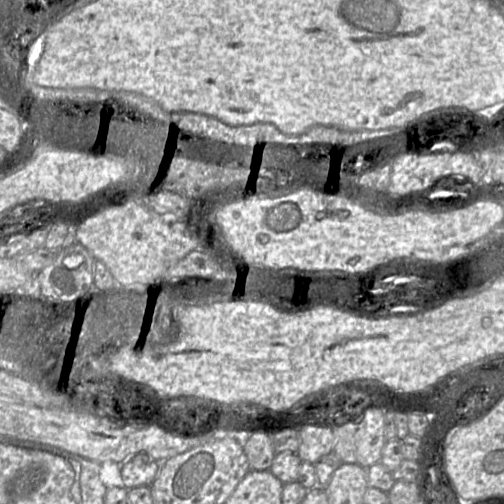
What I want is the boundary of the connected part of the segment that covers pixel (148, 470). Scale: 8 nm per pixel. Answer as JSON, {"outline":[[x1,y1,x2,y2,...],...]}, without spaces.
{"outline":[[146,454,130,457,121,465,121,477,126,489,150,486,160,471,161,463]]}

